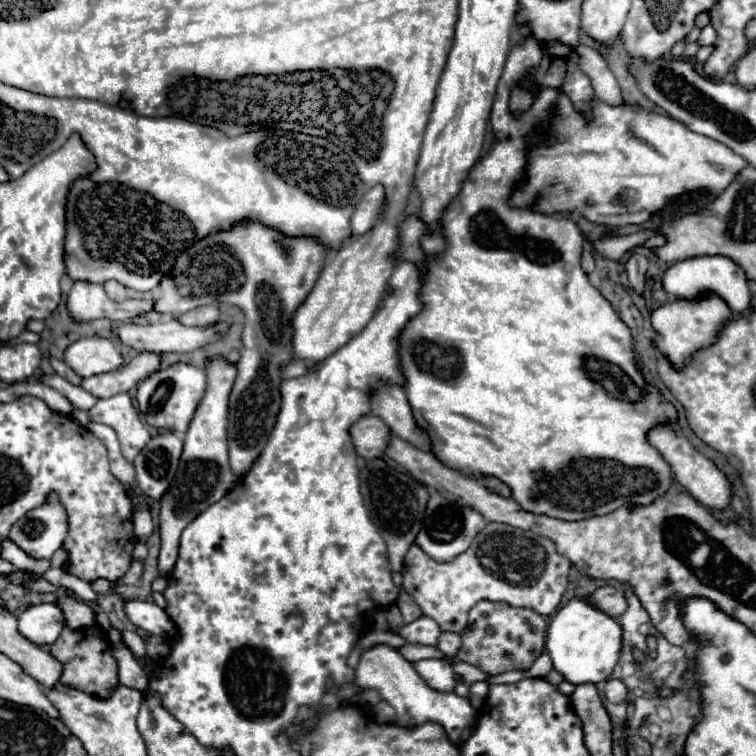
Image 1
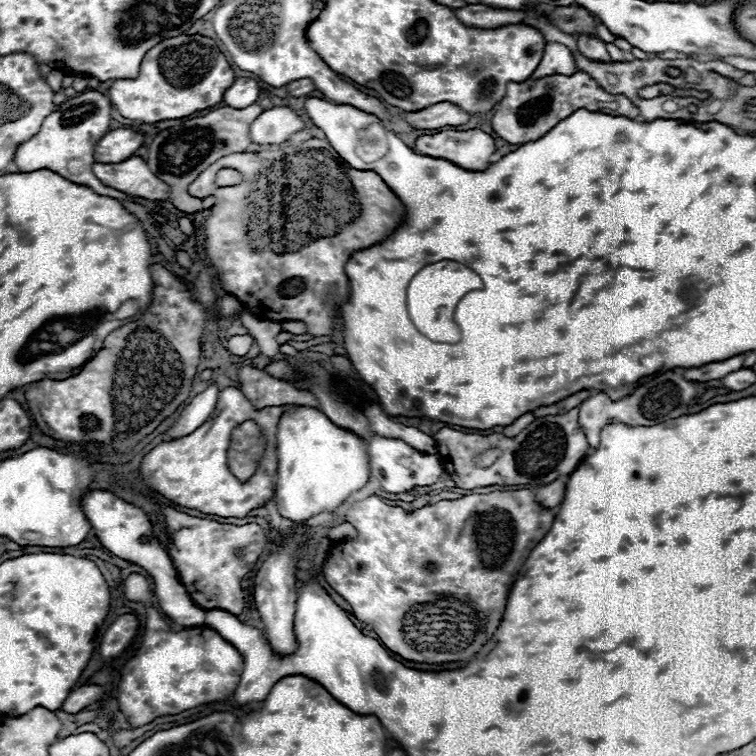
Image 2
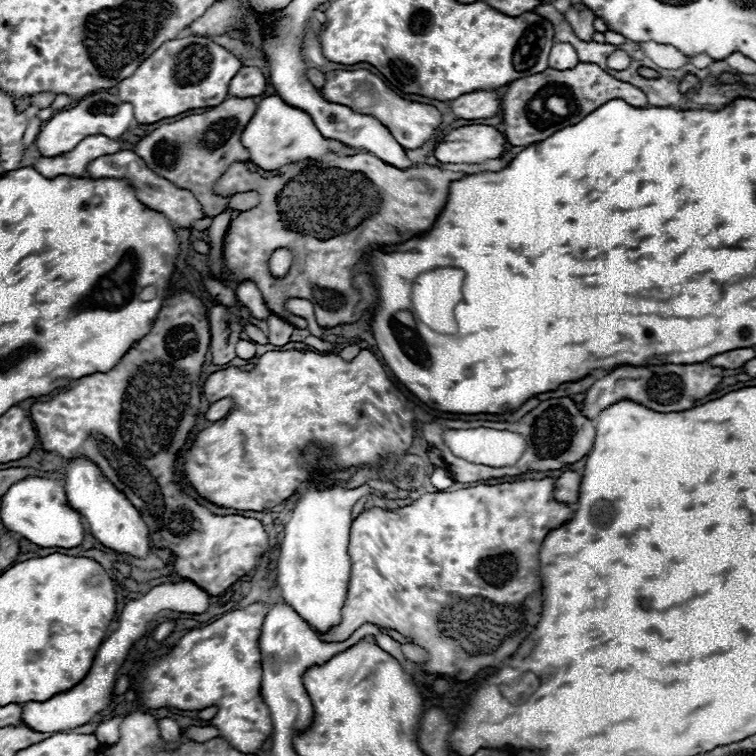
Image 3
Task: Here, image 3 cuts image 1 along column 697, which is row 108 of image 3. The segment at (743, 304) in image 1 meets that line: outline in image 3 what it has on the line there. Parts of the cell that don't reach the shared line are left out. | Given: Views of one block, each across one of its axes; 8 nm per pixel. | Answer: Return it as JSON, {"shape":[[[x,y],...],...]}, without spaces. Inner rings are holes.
{"shape":[[[276,94],[260,100],[252,120],[246,124],[240,138],[242,138],[242,144],[250,152],[250,160],[264,170],[276,170],[282,164],[298,162],[298,160],[304,160],[304,158],[322,160],[324,154],[330,150],[330,144],[332,144],[332,140],[324,138],[318,132],[312,118],[304,110],[286,104]]]}

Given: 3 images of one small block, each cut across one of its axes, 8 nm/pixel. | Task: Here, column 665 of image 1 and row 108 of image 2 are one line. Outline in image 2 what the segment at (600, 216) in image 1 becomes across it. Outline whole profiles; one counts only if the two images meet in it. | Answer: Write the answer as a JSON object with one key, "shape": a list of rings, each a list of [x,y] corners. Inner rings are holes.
{"shape":[[[182,34],[156,44],[144,56],[138,78],[114,80],[114,84],[108,90],[108,98],[124,118],[152,124],[160,120],[184,118],[194,112],[216,106],[218,102],[222,102],[226,88],[230,88],[234,80],[236,76],[228,60],[218,50],[212,38],[200,34]]]}

